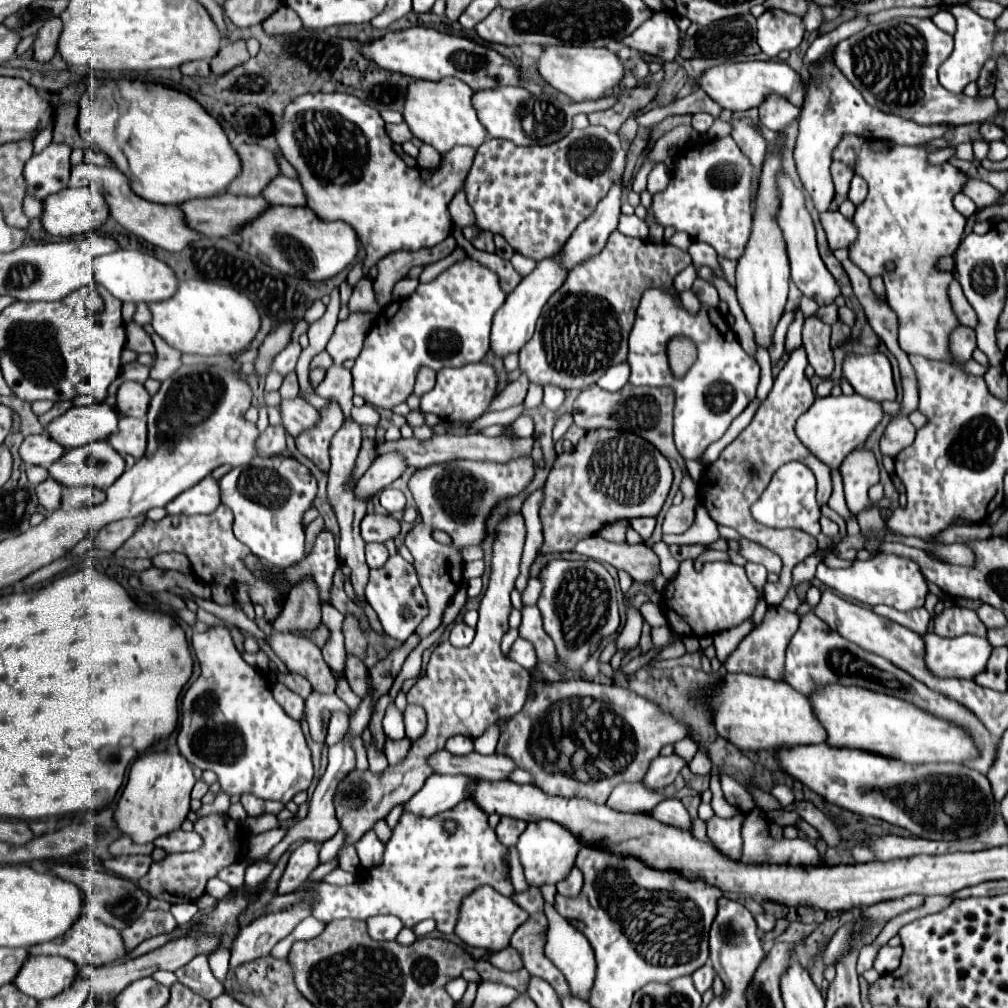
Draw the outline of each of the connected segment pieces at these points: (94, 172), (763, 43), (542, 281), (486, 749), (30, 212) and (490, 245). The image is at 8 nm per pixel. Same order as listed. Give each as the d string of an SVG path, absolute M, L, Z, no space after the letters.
M92 163L74 165L68 187L96 187L104 195L104 199L110 207L110 217L114 217L130 233L140 235L148 243L162 247L166 251L178 253L178 251L186 249L192 241L198 241L202 237L202 233L194 231L188 225L182 209L178 209L176 205L156 205L156 203L144 201L142 197L136 197L136 193L132 193L132 189L128 185L128 179L124 177L124 173L120 173L116 167L98 167Z
M768 9L758 17L756 41L768 57L778 57L780 51L796 49L802 43L802 19L780 9Z
M554 255L552 259L542 259L538 261L536 269L526 275L520 285L506 297L504 305L498 309L498 313L494 315L492 321L492 335L490 335L490 349L496 357L506 357L510 353L518 353L530 339L534 333L534 325L536 319L542 311L542 307L546 305L546 301L550 299L550 295L566 281L566 271L560 265L560 255Z
M498 719L496 725L488 727L476 741L474 741L474 751L482 753L482 755L492 755L496 751L498 739L500 739L500 723L506 719Z
M26 197L26 199L24 199L24 213L26 213L30 219L36 219L36 217L40 217L42 209L44 209L42 201L38 201L38 199L32 199L32 197Z
M482 231L482 233L480 233L480 237L472 241L472 245L474 245L476 249L482 249L482 251L490 251L490 253L494 253L494 251L496 251L494 241L492 241L492 235L490 235L488 231Z

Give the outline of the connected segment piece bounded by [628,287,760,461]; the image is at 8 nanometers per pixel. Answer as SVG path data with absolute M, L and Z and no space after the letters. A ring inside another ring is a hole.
M656 287L646 289L640 299L630 333L628 365L630 385L674 389L674 441L678 453L692 461L698 461L706 447L726 433L730 423L756 397L760 381L760 365L746 355L720 309L700 303L700 309L690 313L674 291L662 291ZM680 335L696 343L698 359L684 377L674 377L668 363L668 343Z

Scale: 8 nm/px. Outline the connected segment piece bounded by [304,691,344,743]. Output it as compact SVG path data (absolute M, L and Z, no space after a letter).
M312 691L308 699L304 701L304 713L306 721L310 725L310 735L314 741L324 743L326 739L326 721L324 721L324 711L336 711L344 709L344 703L334 695L334 693L318 693Z

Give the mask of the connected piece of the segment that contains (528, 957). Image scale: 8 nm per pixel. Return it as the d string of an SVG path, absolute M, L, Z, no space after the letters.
M534 915L526 923L522 923L510 941L510 947L516 949L522 957L524 967L528 969L530 975L546 979L556 993L568 993L568 983L564 975L546 959L544 955L544 943L546 939L540 937L540 931L548 925L546 915Z

